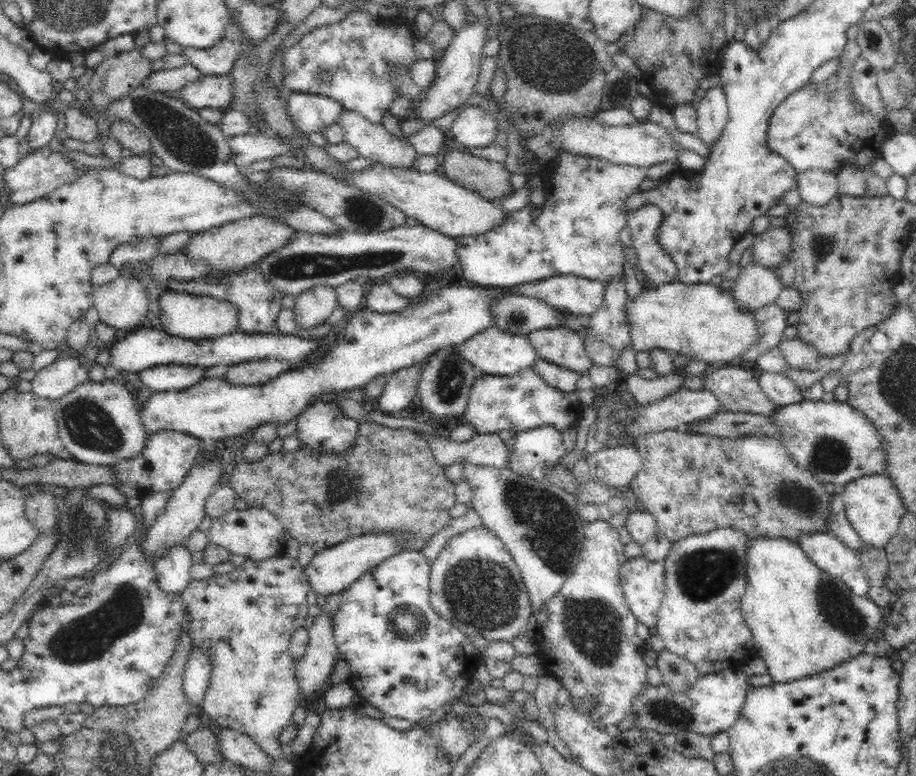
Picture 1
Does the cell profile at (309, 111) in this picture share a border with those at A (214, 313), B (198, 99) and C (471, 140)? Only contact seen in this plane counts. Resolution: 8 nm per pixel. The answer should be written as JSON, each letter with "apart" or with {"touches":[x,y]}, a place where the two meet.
{"A":"apart","B":"apart","C":"apart"}

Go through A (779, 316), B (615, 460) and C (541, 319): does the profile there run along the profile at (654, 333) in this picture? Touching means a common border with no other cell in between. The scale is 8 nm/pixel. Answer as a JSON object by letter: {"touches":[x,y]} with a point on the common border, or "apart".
{"A":{"touches":[761,334]},"B":"apart","C":"apart"}

